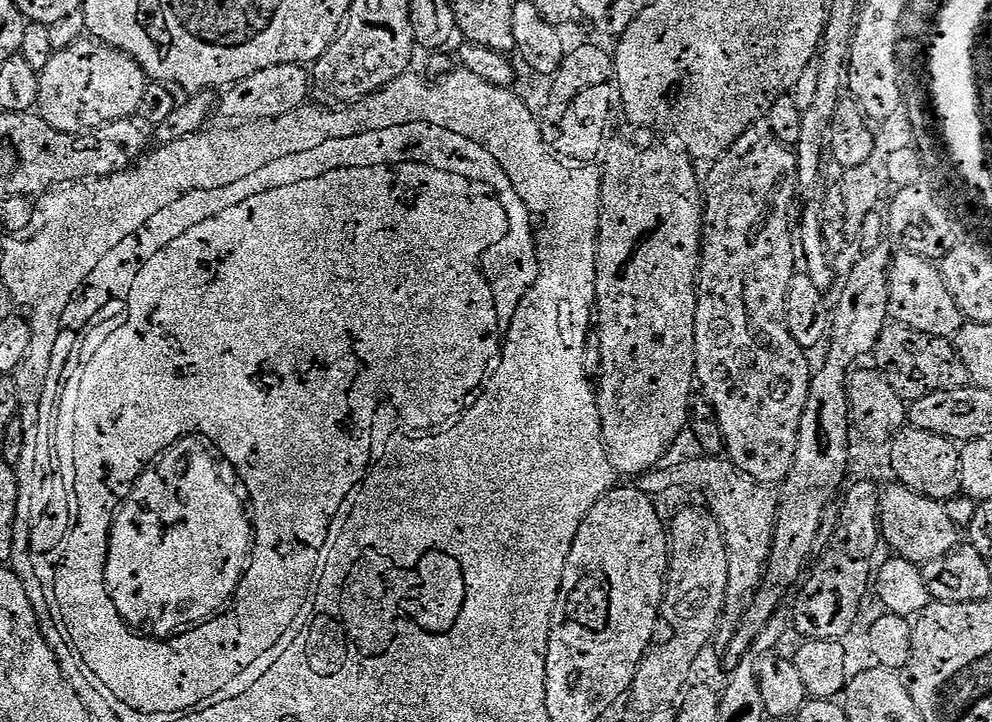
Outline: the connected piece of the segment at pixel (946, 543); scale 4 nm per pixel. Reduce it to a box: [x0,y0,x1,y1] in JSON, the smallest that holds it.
[878,482,958,566]

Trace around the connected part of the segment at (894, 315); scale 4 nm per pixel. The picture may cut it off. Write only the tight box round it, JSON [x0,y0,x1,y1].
[888,251,966,337]

